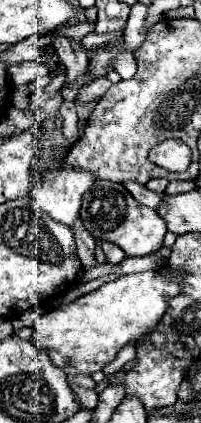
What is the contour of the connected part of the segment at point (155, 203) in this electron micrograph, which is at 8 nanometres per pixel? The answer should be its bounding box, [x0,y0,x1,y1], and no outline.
[125,182,165,210]

